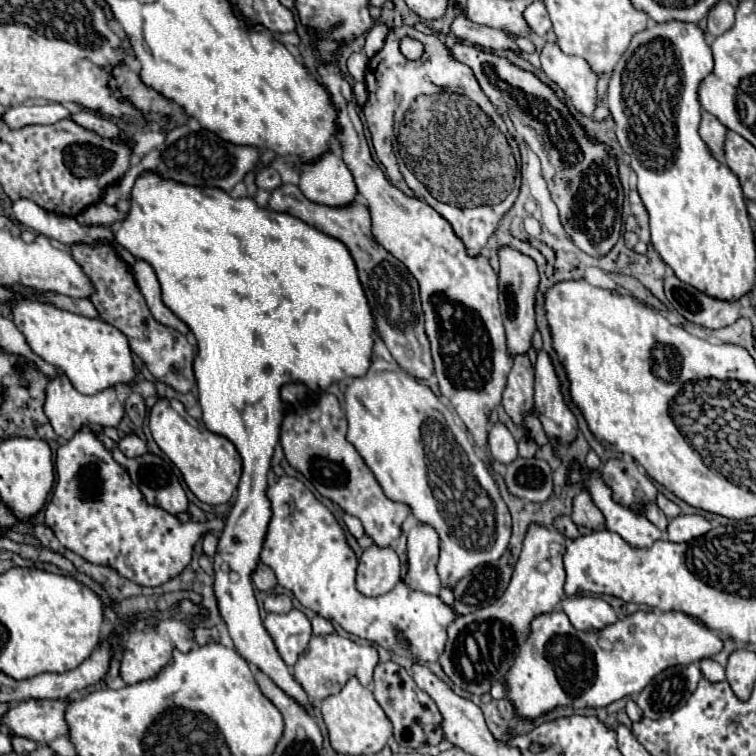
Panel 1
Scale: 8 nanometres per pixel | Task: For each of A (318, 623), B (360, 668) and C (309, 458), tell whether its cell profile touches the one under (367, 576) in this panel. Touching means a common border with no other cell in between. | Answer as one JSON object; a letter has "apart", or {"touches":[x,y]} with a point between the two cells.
{"A":"apart","B":"apart","C":{"touches":[382,547]}}

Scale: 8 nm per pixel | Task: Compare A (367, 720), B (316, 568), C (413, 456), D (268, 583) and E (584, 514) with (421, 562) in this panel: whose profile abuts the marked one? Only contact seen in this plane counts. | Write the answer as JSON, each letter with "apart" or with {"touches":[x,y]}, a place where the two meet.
{"A":"apart","B":{"touches":[417,589]},"C":{"touches":[439,548]},"D":"apart","E":"apart"}

